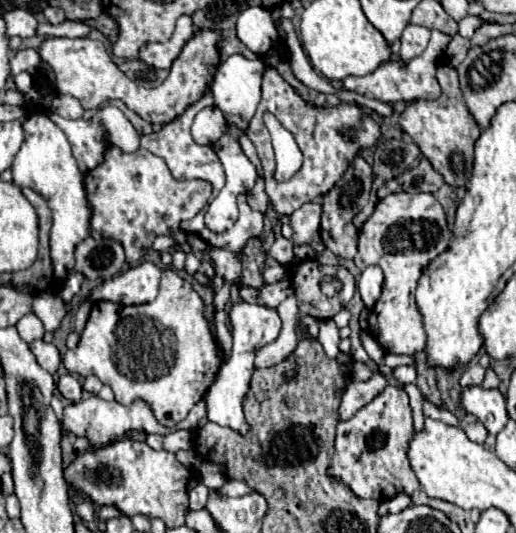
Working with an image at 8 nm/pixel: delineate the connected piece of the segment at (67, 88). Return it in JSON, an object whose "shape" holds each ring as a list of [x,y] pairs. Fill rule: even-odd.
{"shape":[[[197,31],[191,37],[191,41],[183,47],[179,57],[173,61],[167,79],[153,89],[139,87],[135,81],[123,75],[123,71],[113,63],[111,55],[107,53],[101,41],[93,41],[87,37],[83,39],[49,37],[41,43],[39,55],[45,61],[45,65],[49,65],[57,91],[79,99],[83,109],[95,109],[107,99],[121,99],[129,109],[139,113],[145,121],[169,123],[209,91],[213,73],[217,71],[219,65],[219,51],[217,51],[219,39],[221,39],[219,31]]]}

